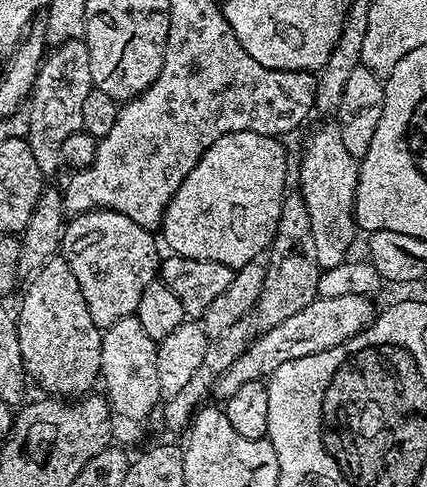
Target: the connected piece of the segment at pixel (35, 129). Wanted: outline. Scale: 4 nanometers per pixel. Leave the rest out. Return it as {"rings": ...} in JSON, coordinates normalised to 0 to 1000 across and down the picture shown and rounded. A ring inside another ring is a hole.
{"rings":[[[201,82],[157,84],[150,92],[131,94],[101,119],[101,136],[91,140],[82,181],[68,201],[68,269],[59,287],[68,294],[77,326],[87,326],[87,343],[96,343],[103,366],[119,368],[143,347],[143,294],[152,294],[162,277],[192,267],[190,226],[199,220],[199,203],[215,179]]]}

